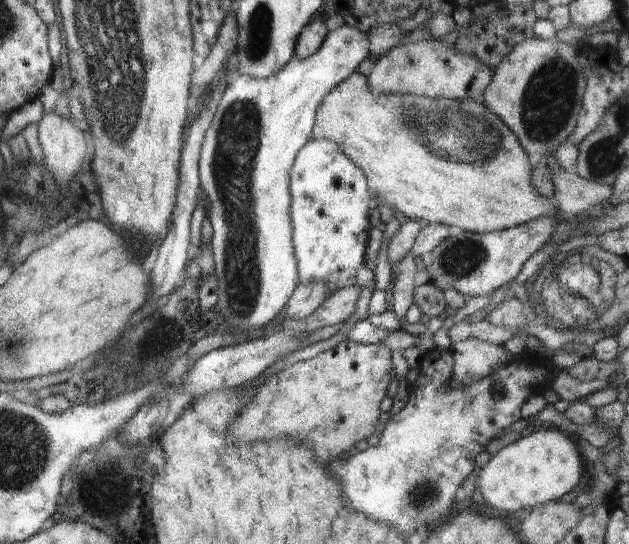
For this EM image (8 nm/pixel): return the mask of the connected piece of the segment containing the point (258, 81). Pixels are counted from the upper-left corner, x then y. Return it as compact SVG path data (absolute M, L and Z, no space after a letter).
M344 24L335 30L330 30L323 41L323 44L319 47L319 50L309 58L298 59L293 57L277 74L273 74L265 78L255 78L251 75L240 74L239 78L234 79L227 86L225 94L219 101L217 106L217 112L213 116L213 122L211 126L205 132L205 138L203 139L203 146L199 155L199 176L200 176L200 188L207 194L209 198L209 212L206 216L210 220L213 227L213 236L211 238L211 248L213 250L213 258L215 262L215 275L217 277L218 288L218 304L215 310L217 318L221 320L223 318L223 324L231 326L230 330L238 331L239 333L244 331L256 330L257 328L263 328L270 324L271 320L285 308L287 301L295 288L297 288L299 281L299 272L297 266L297 258L295 256L295 250L293 246L293 222L291 222L291 194L289 190L291 167L295 162L297 152L309 142L309 139L313 137L313 127L315 124L317 108L323 98L331 92L332 88L335 88L340 82L343 82L346 78L349 78L351 73L355 73L359 64L371 56L371 50L369 50L369 38L367 38L366 32L353 28Z

